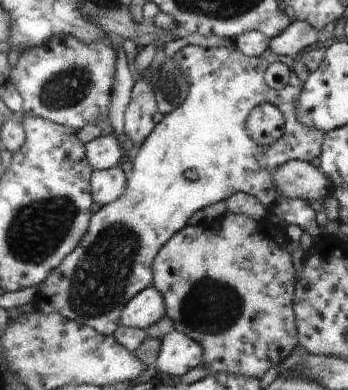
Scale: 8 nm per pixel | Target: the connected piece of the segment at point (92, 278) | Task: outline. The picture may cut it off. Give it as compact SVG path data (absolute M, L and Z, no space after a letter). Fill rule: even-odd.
M235 44L230 47L219 46L212 48L205 48L199 45L187 45L171 58L175 59L182 66L182 71L190 82L188 97L185 99L185 102L173 110L173 112L164 115L163 119L156 124L152 134L144 140L137 152L136 158L132 162L133 168L131 168L131 171L126 174L126 185L121 196L118 199L115 199L111 204L101 206L100 210L93 214L93 228L89 228L89 236L84 236L85 244L81 244L81 248L77 248L77 252L73 252L73 256L69 256L69 260L65 260L65 264L61 264L61 268L55 268L55 270L52 270L53 276L49 276L49 280L45 279L44 282L39 285L39 291L33 300L33 304L37 307L39 313L59 313L61 316L64 316L66 320L72 320L82 325L88 325L89 328L96 329L96 331L102 335L114 335L121 325L121 314L125 306L129 304L129 302L137 296L137 294L143 291L144 288L147 288L147 286L151 284L151 280L153 280L153 272L151 272L151 268L149 268L149 266L151 266L151 262L153 262L153 254L155 254L155 252L157 252L176 232L179 232L183 227L185 227L187 220L191 218L191 214L193 214L197 208L203 209L205 206L209 206L209 204L219 202L219 200L227 200L236 193L247 193L255 196L255 198L258 198L261 201L263 206L266 206L270 219L277 213L285 215L287 224L300 226L301 230L307 232L309 236L317 241L319 241L319 235L325 232L323 228L319 227L317 214L308 201L282 197L276 191L276 186L272 181L272 172L276 171L277 167L280 167L282 164L293 159L311 162L311 160L313 160L313 158L317 158L323 150L325 132L315 129L314 127L307 127L306 125L301 124L296 115L297 97L301 94L303 83L299 80L299 77L292 69L295 60L289 55L278 55L269 48L264 50L261 56L248 57L245 53L242 53ZM271 62L284 62L290 65L289 82L286 86L283 86L281 90L270 88L265 83L265 79L263 79L265 70L267 70L267 66L269 66ZM265 103L276 106L283 113L284 133L283 136L279 138L279 140L273 142L273 144L270 144L269 146L259 146L259 144L257 144L254 140L251 140L251 137L248 135L246 120L249 114L251 114L253 108Z

